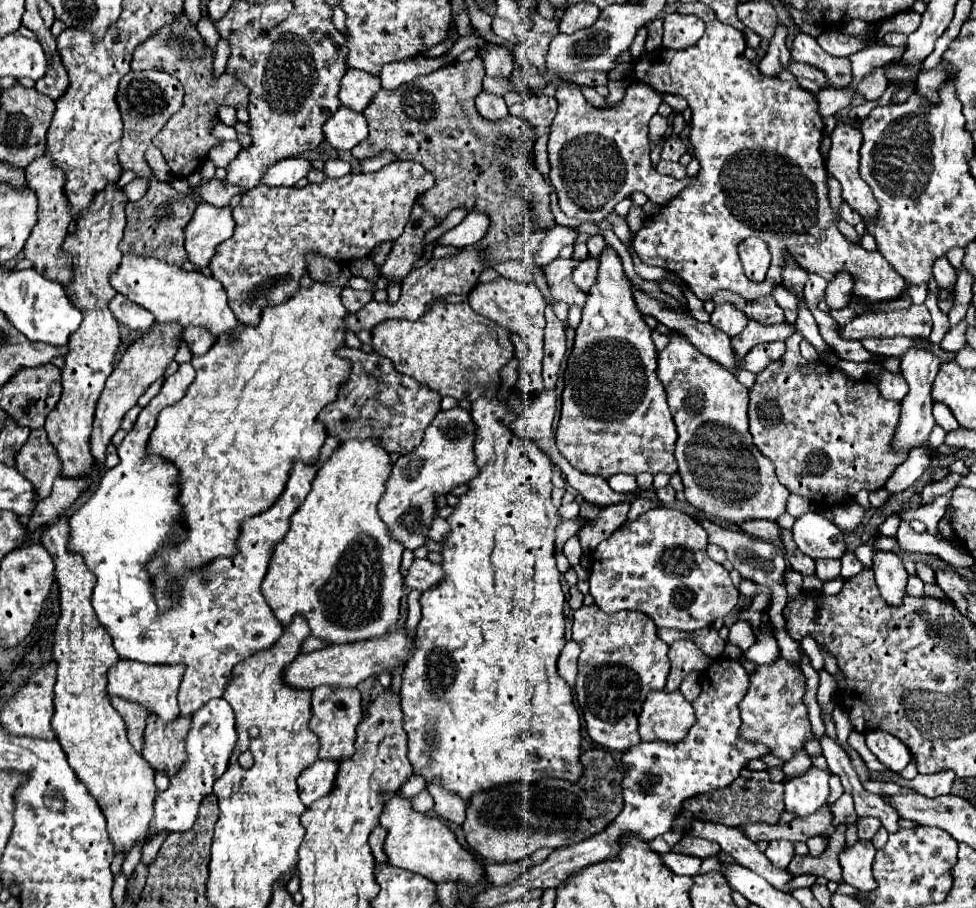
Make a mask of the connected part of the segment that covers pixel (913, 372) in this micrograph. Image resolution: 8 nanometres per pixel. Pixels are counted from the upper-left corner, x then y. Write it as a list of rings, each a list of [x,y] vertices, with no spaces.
[[[912,348],[912,352],[904,352],[904,356],[900,356],[900,370],[902,370],[902,376],[906,378],[906,382],[910,386],[910,392],[902,400],[902,416],[900,416],[896,438],[894,438],[894,444],[892,444],[896,450],[900,450],[900,448],[912,450],[912,448],[920,446],[922,442],[928,440],[932,428],[936,426],[934,416],[932,416],[930,390],[932,390],[932,382],[934,382],[936,374],[938,374],[938,366],[940,366],[940,360],[936,360],[936,356],[932,356],[928,352],[928,348],[924,348],[924,350]]]

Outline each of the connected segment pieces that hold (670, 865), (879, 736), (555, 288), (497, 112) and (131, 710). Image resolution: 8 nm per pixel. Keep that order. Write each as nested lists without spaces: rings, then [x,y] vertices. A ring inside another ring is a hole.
[[[668,852],[662,856],[664,860],[664,866],[678,874],[678,876],[694,876],[698,870],[700,870],[700,864],[702,860],[700,858],[692,858],[692,856],[686,856],[686,854],[676,854],[676,852]]]
[[[866,732],[866,746],[892,772],[902,772],[910,762],[910,750],[888,732]]]
[[[556,258],[544,270],[554,300],[566,302],[568,306],[572,306],[572,304],[584,306],[587,300],[587,294],[577,288],[572,280],[572,270],[576,268],[576,264],[578,264],[578,260]]]
[[[488,92],[478,94],[476,108],[478,108],[480,116],[484,116],[486,120],[504,120],[504,116],[508,116],[508,108],[504,104],[504,98],[488,94]]]
[[[124,698],[112,700],[112,706],[122,714],[124,722],[126,722],[126,728],[128,728],[128,740],[136,748],[136,752],[140,752],[142,750],[142,736],[144,736],[148,712],[144,712],[144,708],[140,708],[140,704],[124,700]]]

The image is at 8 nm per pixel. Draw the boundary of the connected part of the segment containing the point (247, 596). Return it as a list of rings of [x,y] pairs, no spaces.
[[[180,364],[178,372],[168,376],[162,384],[162,390],[150,400],[150,404],[146,408],[142,408],[134,430],[130,434],[126,434],[124,442],[118,446],[120,464],[102,474],[102,480],[96,488],[96,492],[70,518],[70,544],[68,544],[68,548],[72,552],[84,556],[90,572],[96,576],[92,606],[98,614],[100,624],[112,636],[114,648],[120,654],[120,658],[138,660],[144,664],[166,664],[166,666],[184,664],[186,670],[184,670],[184,678],[182,678],[180,694],[178,694],[178,704],[180,704],[182,716],[192,716],[208,700],[220,698],[224,694],[226,684],[232,678],[232,668],[238,662],[252,656],[254,652],[270,648],[284,632],[282,624],[272,616],[272,610],[268,608],[268,604],[260,592],[260,584],[262,584],[262,578],[266,576],[274,546],[286,536],[288,526],[290,526],[290,516],[304,502],[304,496],[310,492],[310,484],[318,470],[316,466],[296,462],[296,466],[292,466],[288,484],[284,488],[284,492],[280,494],[280,500],[276,500],[276,504],[272,508],[268,508],[268,512],[262,512],[254,518],[244,520],[240,536],[236,540],[238,554],[220,556],[220,558],[208,562],[208,566],[202,566],[196,570],[186,570],[184,574],[180,574],[178,580],[168,588],[172,606],[166,612],[160,612],[154,596],[146,596],[146,592],[152,592],[152,576],[148,574],[148,562],[164,546],[174,546],[174,544],[182,542],[186,538],[186,526],[184,526],[184,516],[182,516],[184,508],[178,502],[178,494],[180,494],[178,472],[180,470],[159,455],[148,455],[146,450],[148,450],[150,432],[156,426],[156,418],[158,418],[160,410],[178,402],[186,394],[186,390],[192,384],[195,376],[196,370],[192,368],[192,364]]]

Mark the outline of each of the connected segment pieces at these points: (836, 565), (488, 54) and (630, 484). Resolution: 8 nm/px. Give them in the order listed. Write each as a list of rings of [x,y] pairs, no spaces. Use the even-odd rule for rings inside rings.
[[[816,560],[816,576],[822,582],[834,580],[840,576],[840,560]]]
[[[492,44],[486,50],[480,50],[482,54],[482,62],[486,68],[488,76],[510,76],[514,70],[514,58],[512,52],[502,46],[502,44]]]
[[[616,474],[608,478],[608,484],[614,492],[632,492],[634,490],[634,476],[630,474]]]

